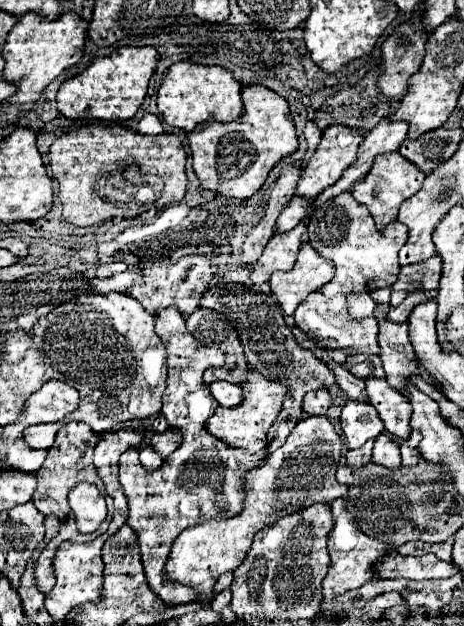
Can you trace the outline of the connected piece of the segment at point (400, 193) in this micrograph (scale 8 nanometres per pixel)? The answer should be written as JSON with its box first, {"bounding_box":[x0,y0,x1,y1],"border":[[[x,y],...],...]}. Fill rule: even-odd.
{"bounding_box":[352,151,426,227],"border":[[[398,151],[386,153],[386,155],[378,155],[378,159],[374,159],[374,167],[370,167],[370,175],[366,175],[366,179],[362,179],[362,183],[356,183],[352,187],[352,195],[354,195],[354,199],[358,199],[358,203],[362,203],[370,209],[374,223],[378,223],[378,227],[384,227],[386,223],[396,221],[400,203],[410,199],[412,195],[416,195],[422,189],[424,179],[426,179],[426,173],[418,171],[418,167],[414,167],[414,163],[408,163],[408,159],[402,159],[402,155],[398,155]]]}

